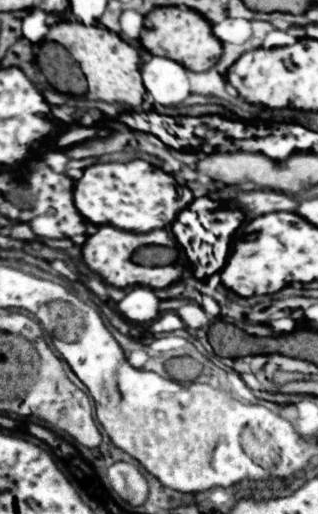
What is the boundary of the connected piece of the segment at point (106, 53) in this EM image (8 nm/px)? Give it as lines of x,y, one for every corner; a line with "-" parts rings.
60,21
50,27
48,41
56,41
64,45
70,55
80,63
82,73
88,81
88,99
98,99
106,103
120,103
132,109
138,109
144,99
144,85
140,81
140,55
138,51
122,41
116,33
110,33
106,27
86,27
82,23

